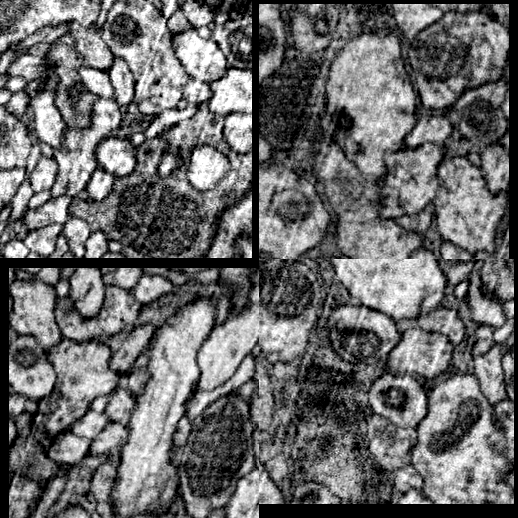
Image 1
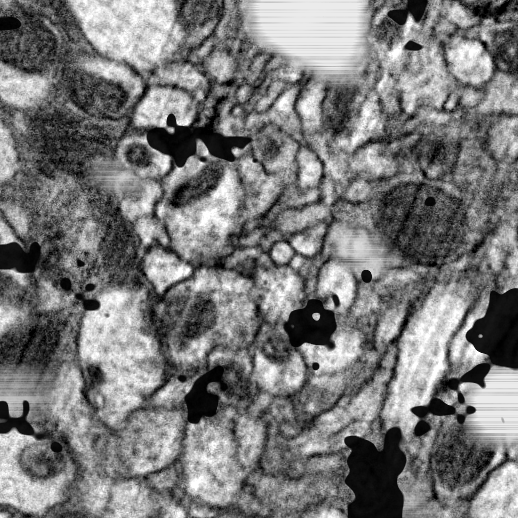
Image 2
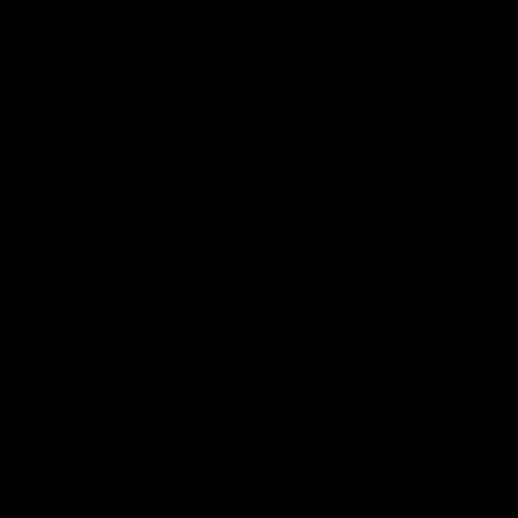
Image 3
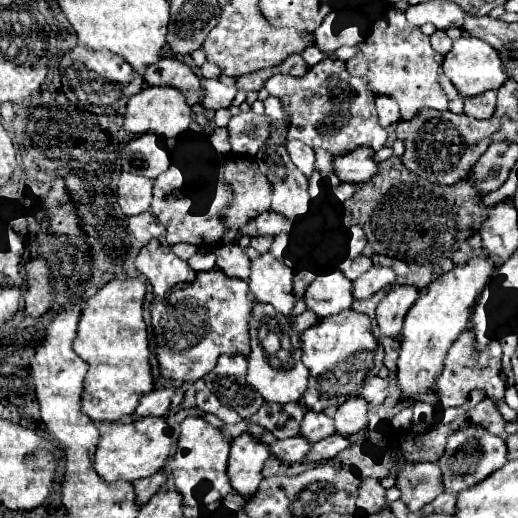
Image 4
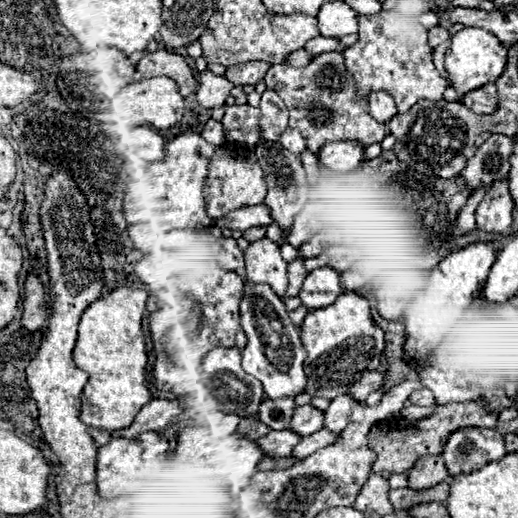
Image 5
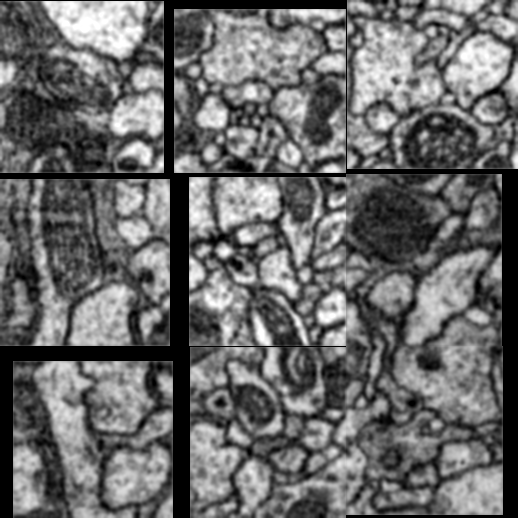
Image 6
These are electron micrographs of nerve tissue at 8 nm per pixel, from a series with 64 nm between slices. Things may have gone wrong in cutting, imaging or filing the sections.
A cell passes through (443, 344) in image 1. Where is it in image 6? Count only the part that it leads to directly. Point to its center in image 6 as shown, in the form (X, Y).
(148, 115)

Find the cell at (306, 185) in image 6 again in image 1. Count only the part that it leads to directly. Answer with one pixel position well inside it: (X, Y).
(7, 140)

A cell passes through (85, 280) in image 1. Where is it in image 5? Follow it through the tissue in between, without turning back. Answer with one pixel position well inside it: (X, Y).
(321, 289)

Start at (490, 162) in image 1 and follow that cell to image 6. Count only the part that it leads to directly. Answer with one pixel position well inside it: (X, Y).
(253, 482)

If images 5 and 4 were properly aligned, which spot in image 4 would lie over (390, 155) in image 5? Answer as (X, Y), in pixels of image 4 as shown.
(392, 165)

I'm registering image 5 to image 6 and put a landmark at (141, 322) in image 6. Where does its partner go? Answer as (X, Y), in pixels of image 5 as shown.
(149, 325)

